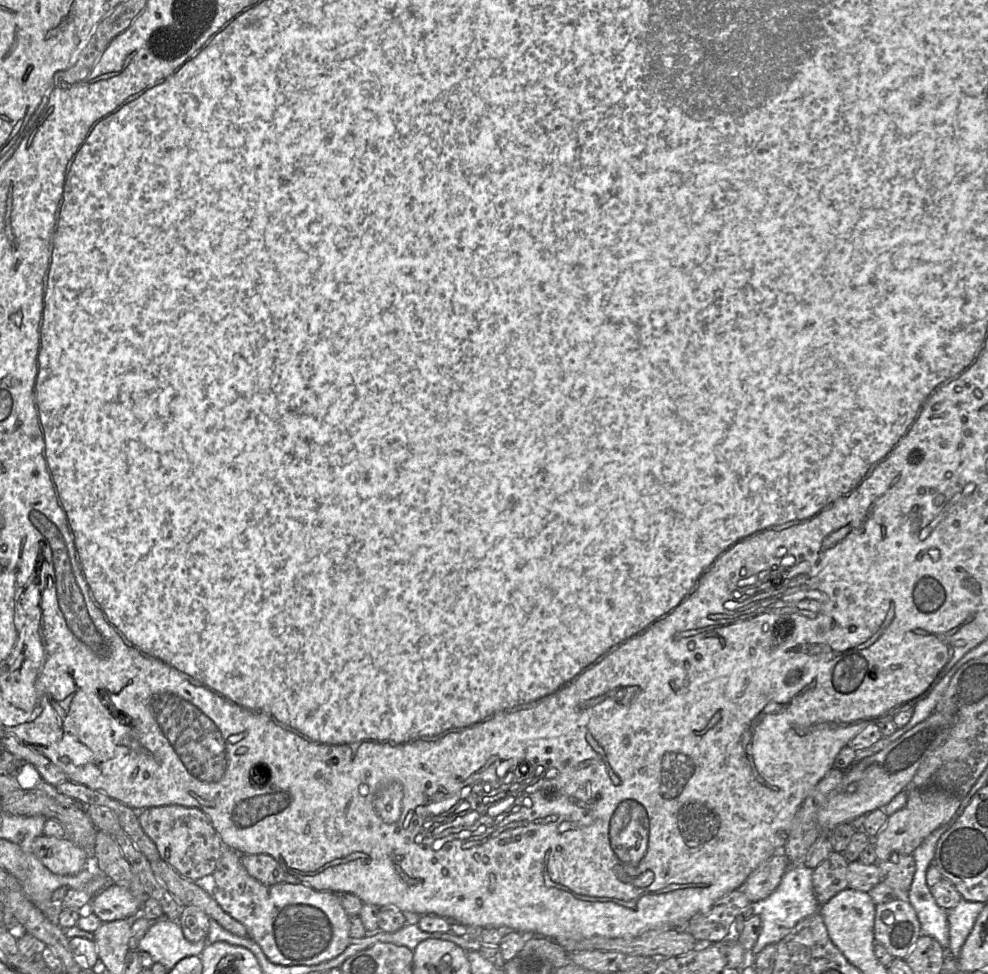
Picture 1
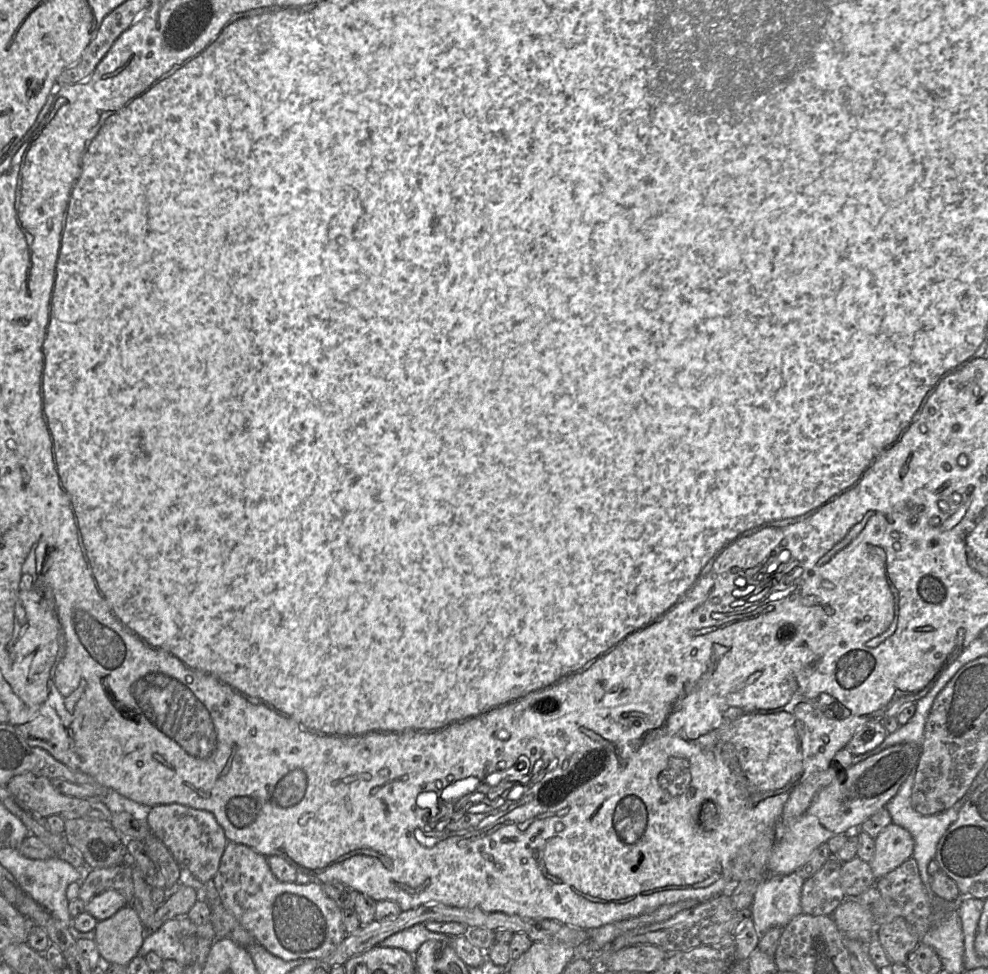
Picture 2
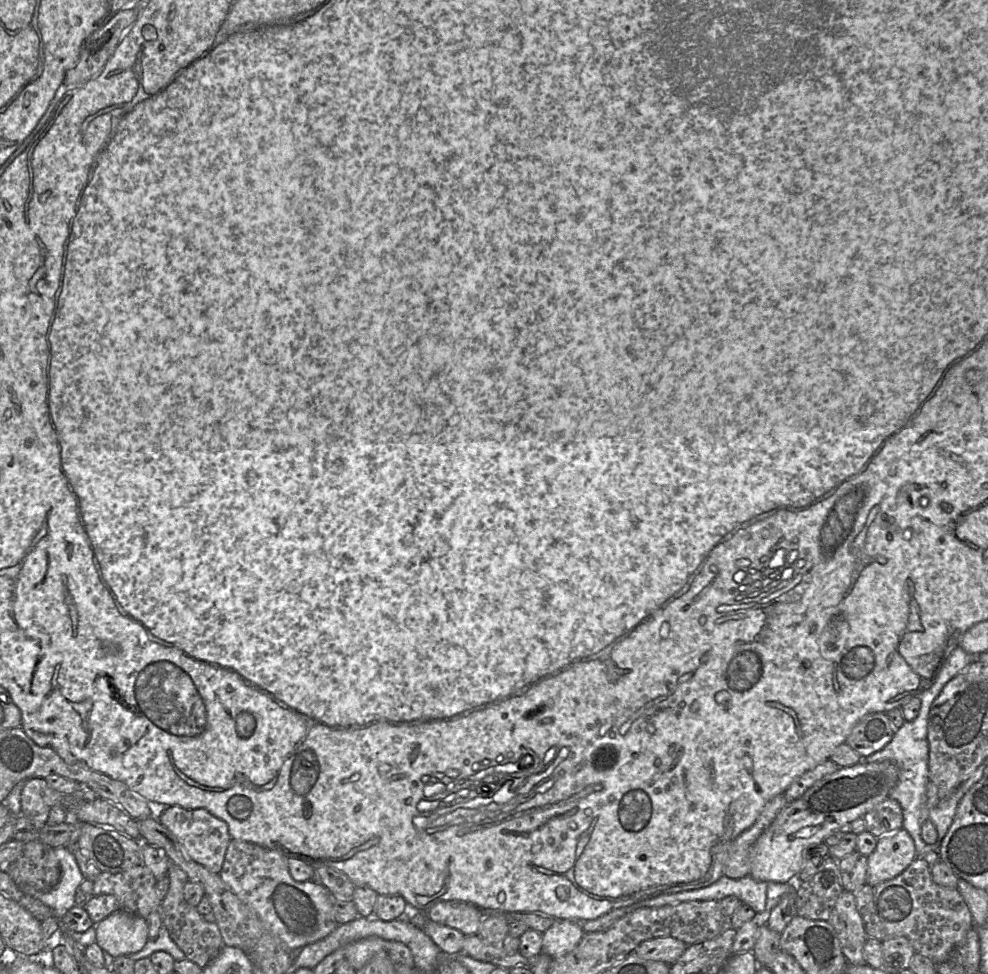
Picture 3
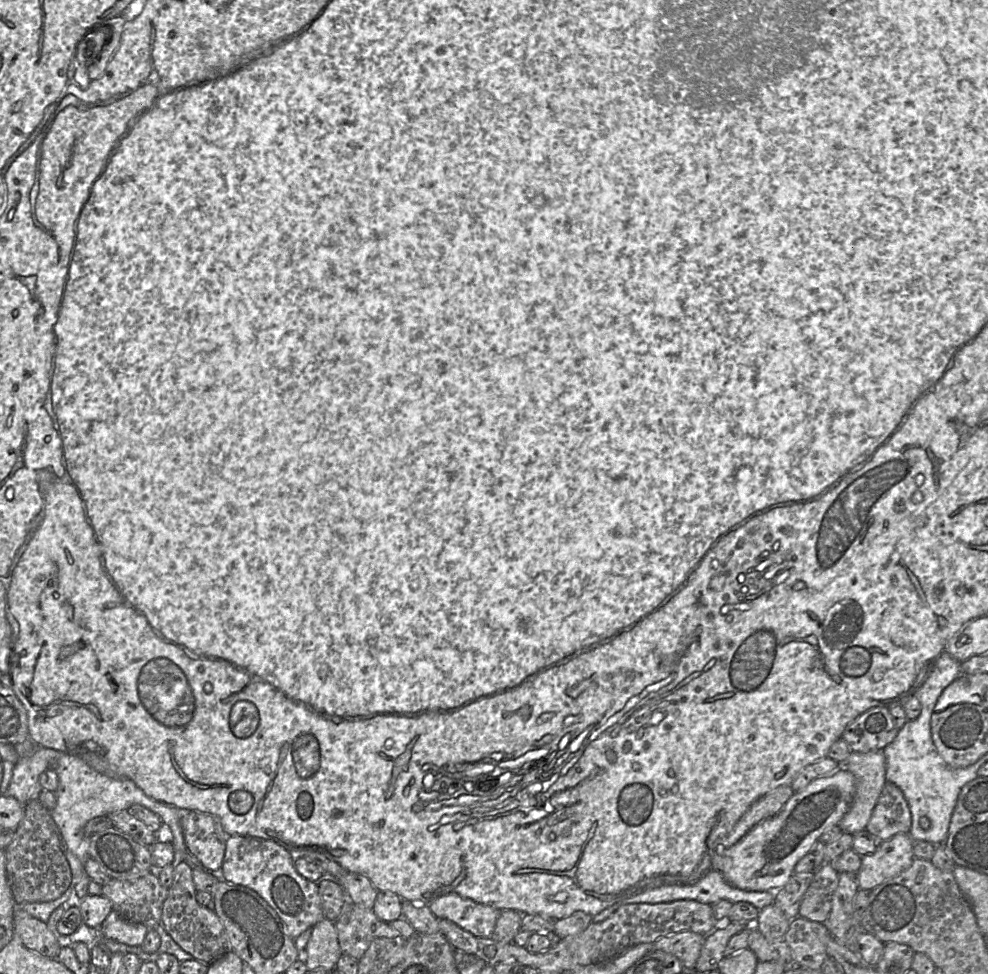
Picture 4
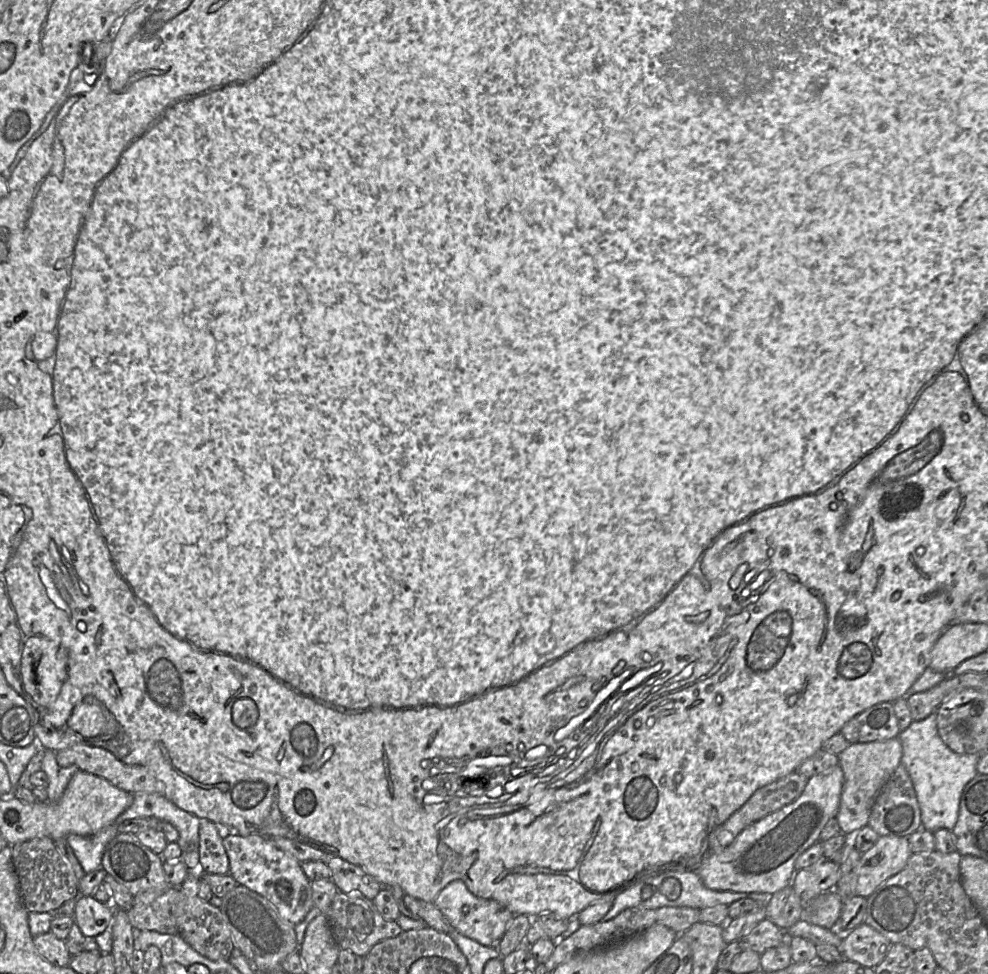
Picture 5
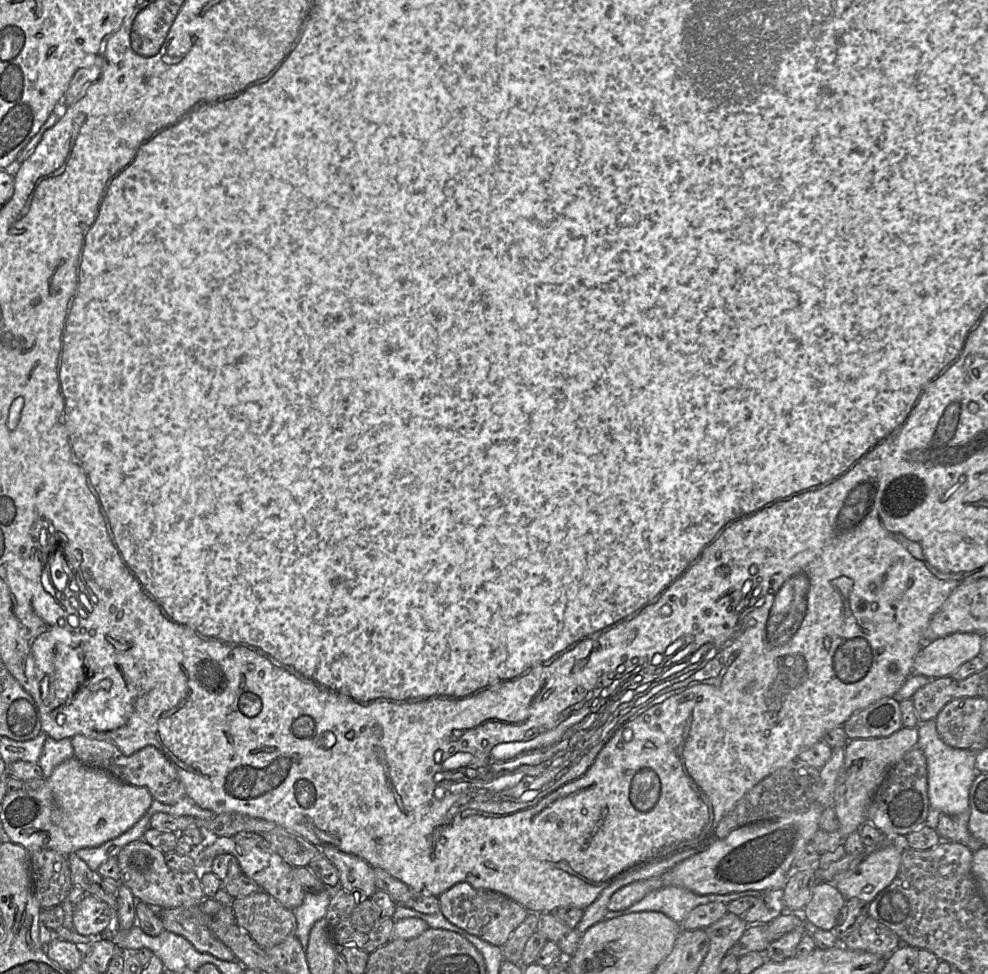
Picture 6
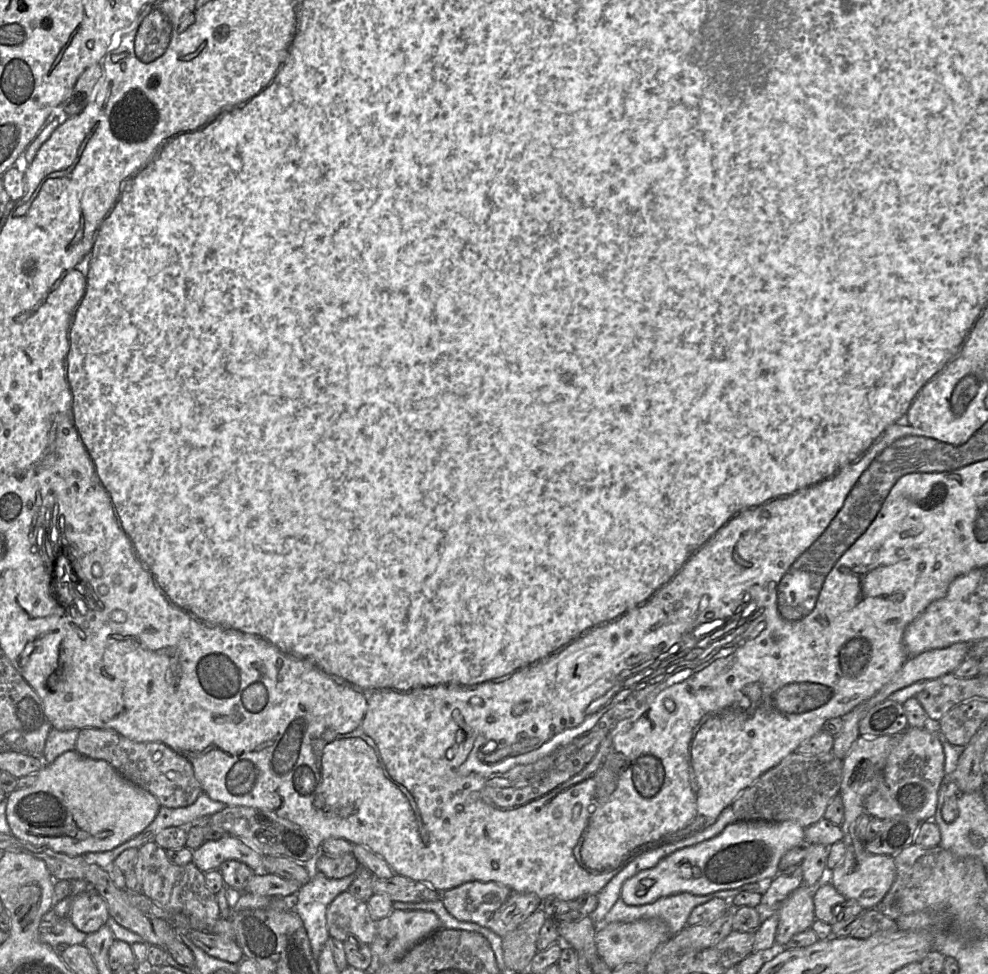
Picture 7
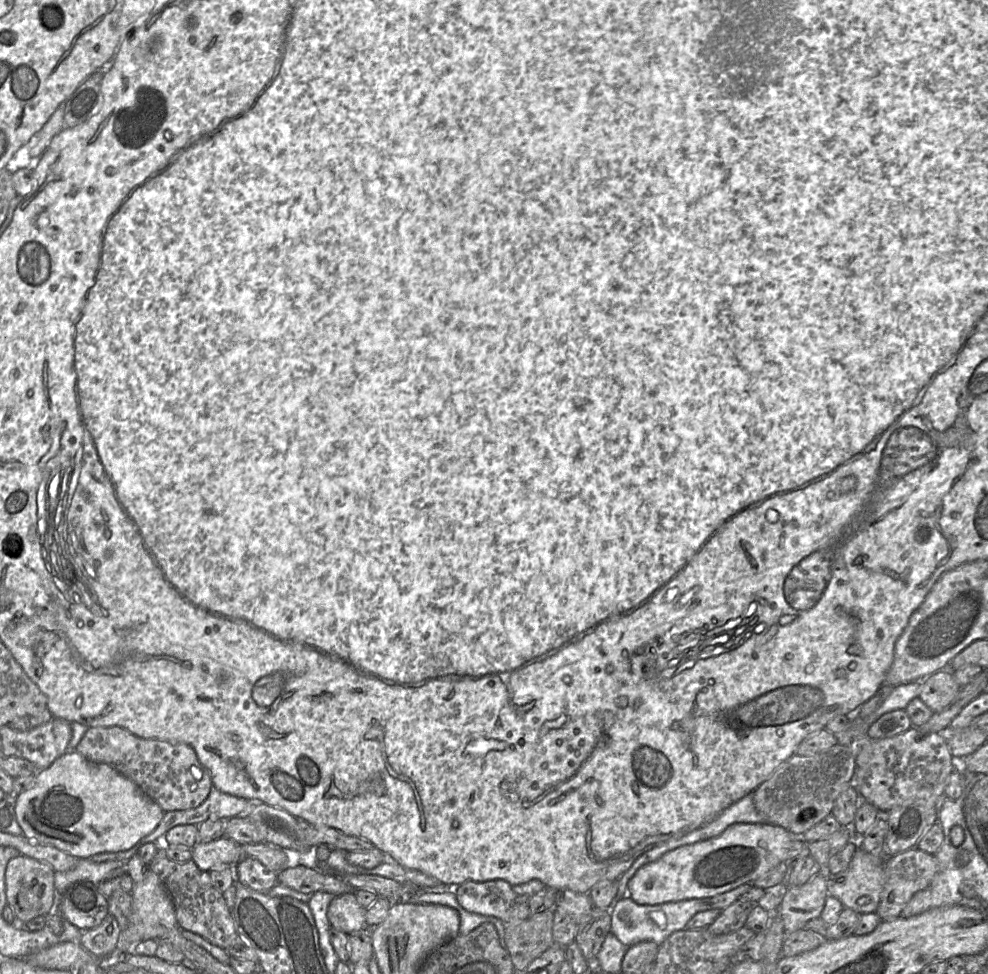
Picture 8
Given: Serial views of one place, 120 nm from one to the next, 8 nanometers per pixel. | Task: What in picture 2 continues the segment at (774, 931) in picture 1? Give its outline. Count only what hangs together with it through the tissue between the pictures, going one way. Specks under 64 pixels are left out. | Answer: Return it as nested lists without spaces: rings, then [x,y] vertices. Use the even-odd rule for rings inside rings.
[[[796,871],[787,875],[770,875],[759,883],[751,905],[752,919],[761,938],[770,928],[787,926],[796,916],[803,914],[801,908],[801,891],[805,879]]]

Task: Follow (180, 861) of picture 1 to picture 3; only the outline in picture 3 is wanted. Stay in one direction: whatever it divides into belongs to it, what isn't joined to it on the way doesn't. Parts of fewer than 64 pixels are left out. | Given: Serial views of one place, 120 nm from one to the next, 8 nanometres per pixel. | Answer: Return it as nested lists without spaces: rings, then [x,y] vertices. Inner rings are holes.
[[[180,806],[165,808],[161,813],[154,813],[152,818],[156,818],[176,837],[195,862],[211,873],[218,874],[221,871],[226,850],[232,838],[225,821],[205,809],[185,809]]]

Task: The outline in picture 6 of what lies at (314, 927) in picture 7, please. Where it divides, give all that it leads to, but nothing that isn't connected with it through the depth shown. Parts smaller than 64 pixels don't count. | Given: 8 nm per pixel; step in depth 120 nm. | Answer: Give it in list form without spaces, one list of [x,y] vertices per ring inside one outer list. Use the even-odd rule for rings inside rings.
[[[326,887],[318,894],[305,893],[302,904],[294,909],[297,922],[296,937],[304,950],[308,946],[311,928],[317,921],[325,918],[334,890],[335,888]]]

